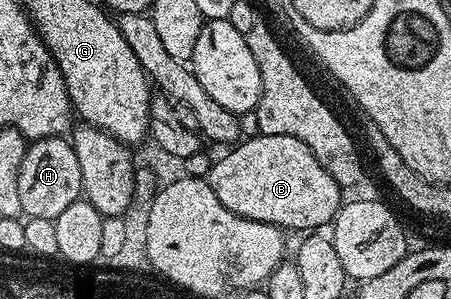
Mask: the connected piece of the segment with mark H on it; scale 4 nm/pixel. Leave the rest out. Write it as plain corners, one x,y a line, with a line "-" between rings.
42,136
42,140
34,144
32,141
23,154
23,166
19,166
19,199
26,217
57,220
71,202
82,199
83,170
79,170
79,159
65,136

